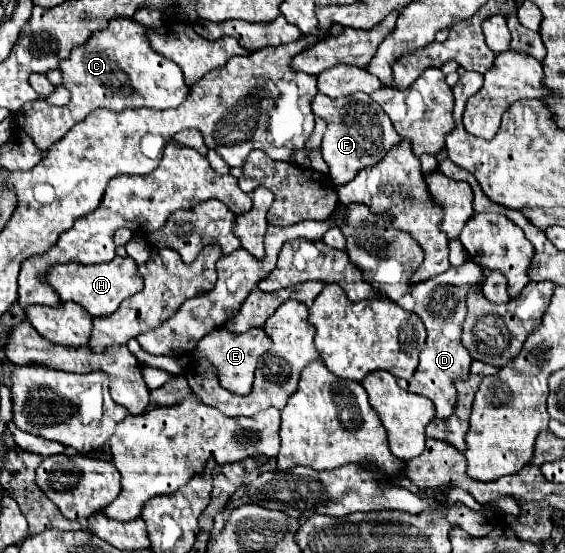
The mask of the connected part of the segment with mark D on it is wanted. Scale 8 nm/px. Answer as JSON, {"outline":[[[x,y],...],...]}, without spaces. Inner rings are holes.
{"outline":[[[474,261],[462,263],[458,269],[452,267],[446,273],[440,273],[432,277],[430,281],[422,281],[412,287],[412,297],[416,301],[414,313],[422,319],[428,331],[426,345],[420,353],[420,365],[416,373],[410,379],[398,379],[398,385],[410,393],[418,393],[428,397],[436,405],[436,417],[446,419],[450,417],[454,403],[456,403],[456,379],[466,379],[470,375],[470,353],[462,347],[462,323],[466,317],[456,317],[456,303],[466,299],[466,293],[470,289],[482,289],[484,283],[484,271]]]}

